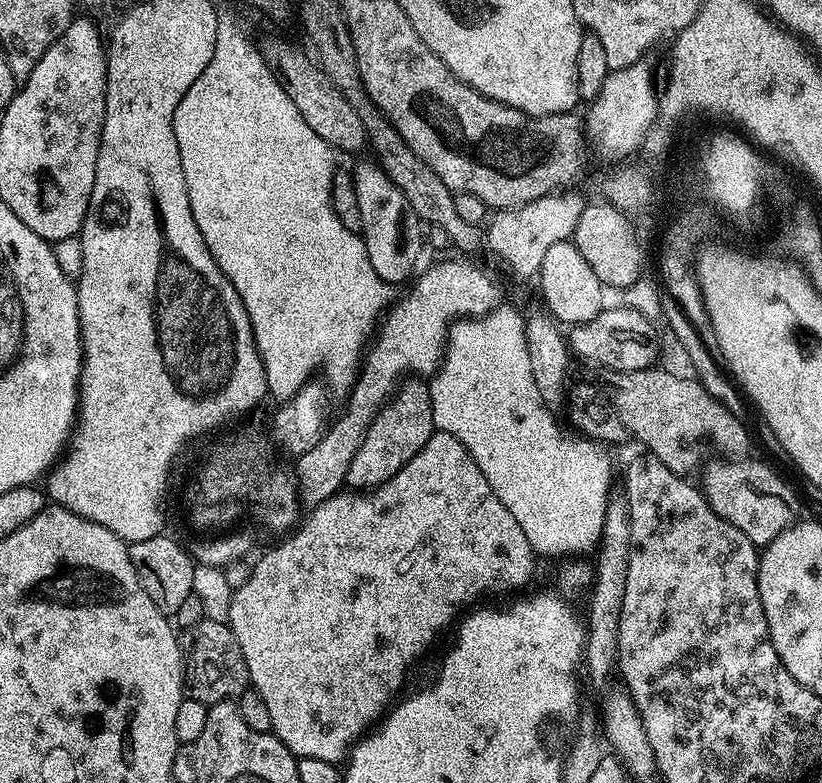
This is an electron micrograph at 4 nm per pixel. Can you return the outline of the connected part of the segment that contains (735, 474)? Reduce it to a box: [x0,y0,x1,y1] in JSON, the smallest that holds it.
[702,458,797,546]

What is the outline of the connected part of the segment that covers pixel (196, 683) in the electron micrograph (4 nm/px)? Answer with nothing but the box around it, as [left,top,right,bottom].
[186,618,250,706]

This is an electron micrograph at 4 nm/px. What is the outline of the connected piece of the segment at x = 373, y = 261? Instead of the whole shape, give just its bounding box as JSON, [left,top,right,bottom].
[350,159,422,286]

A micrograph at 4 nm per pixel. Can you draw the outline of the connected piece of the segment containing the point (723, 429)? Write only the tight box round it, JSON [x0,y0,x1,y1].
[599,367,748,474]

